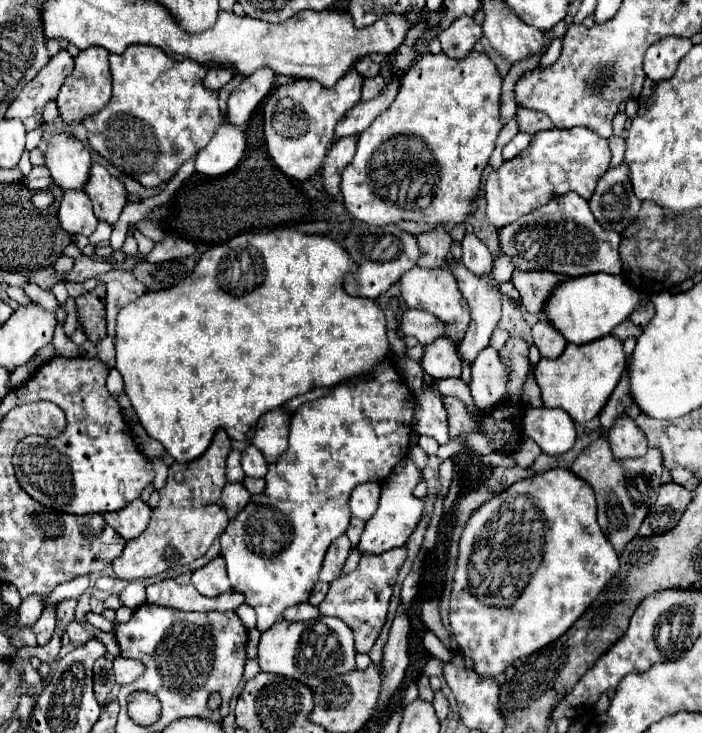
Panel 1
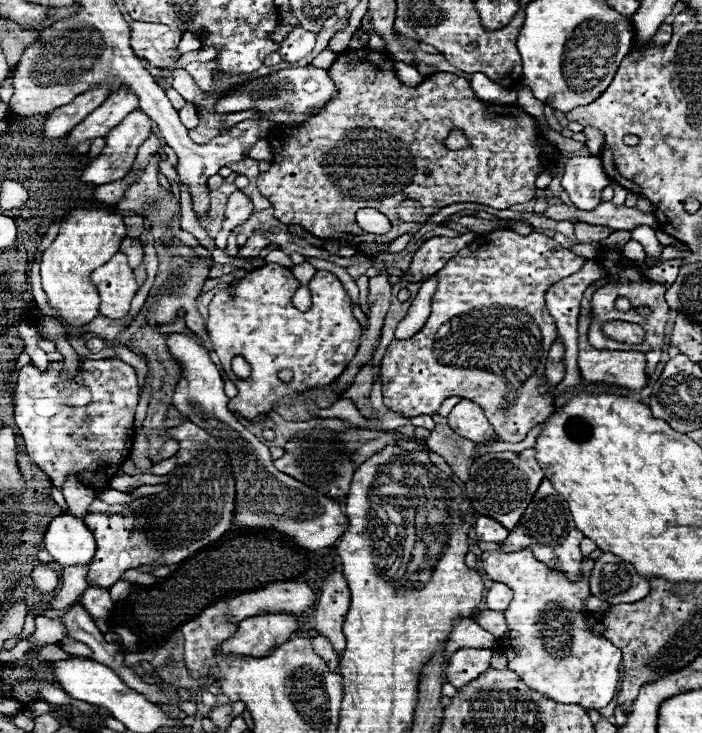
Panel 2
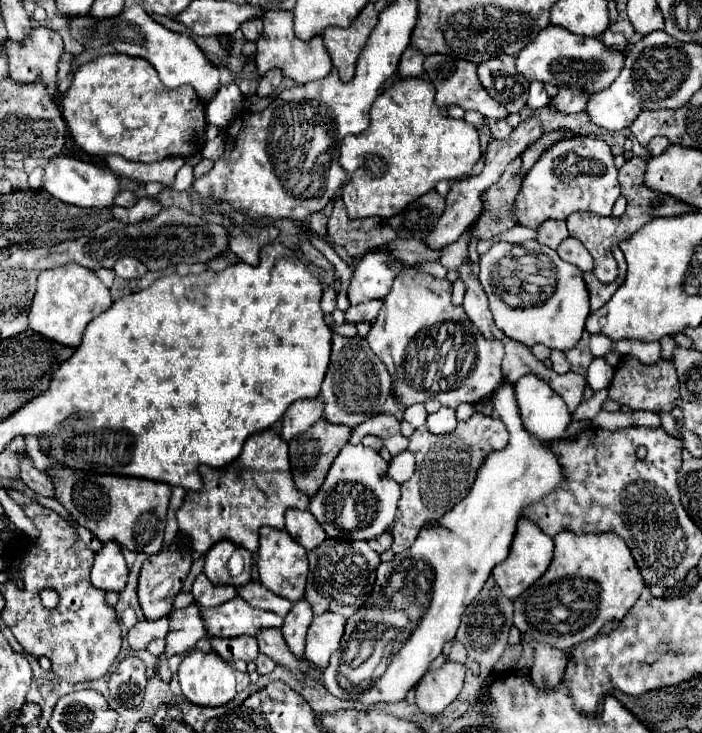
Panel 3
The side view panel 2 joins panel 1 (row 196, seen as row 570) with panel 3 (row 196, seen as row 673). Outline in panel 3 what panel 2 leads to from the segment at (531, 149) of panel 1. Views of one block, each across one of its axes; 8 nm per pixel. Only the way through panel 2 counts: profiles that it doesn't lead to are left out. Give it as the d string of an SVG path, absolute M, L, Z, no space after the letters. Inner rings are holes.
M590 136L566 138L544 150L532 170L524 176L522 188L514 200L512 216L518 226L538 228L544 220L566 220L574 212L592 212L598 216L610 216L616 198L620 196L618 168L614 166L614 154L604 140Z

